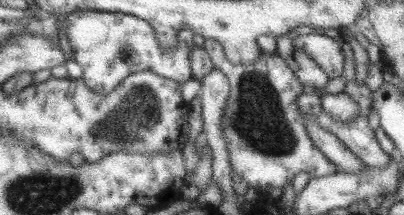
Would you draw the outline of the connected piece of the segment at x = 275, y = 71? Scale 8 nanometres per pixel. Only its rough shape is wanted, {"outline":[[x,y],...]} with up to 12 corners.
{"outline":[[280,53],[231,61],[223,125],[236,174],[266,193],[340,172],[316,146],[309,88]]}

